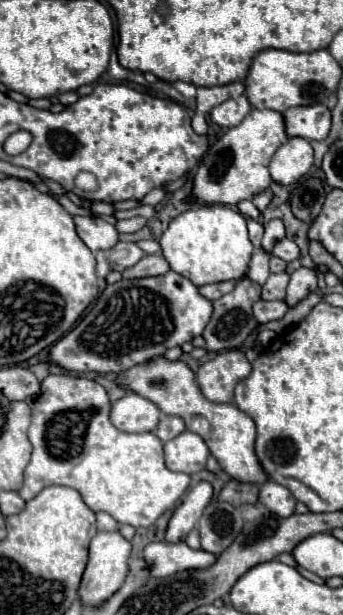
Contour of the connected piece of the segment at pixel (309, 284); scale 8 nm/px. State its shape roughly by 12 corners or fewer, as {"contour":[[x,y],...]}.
{"contour":[[298,268],[284,302],[294,308],[316,288],[316,272]]}

